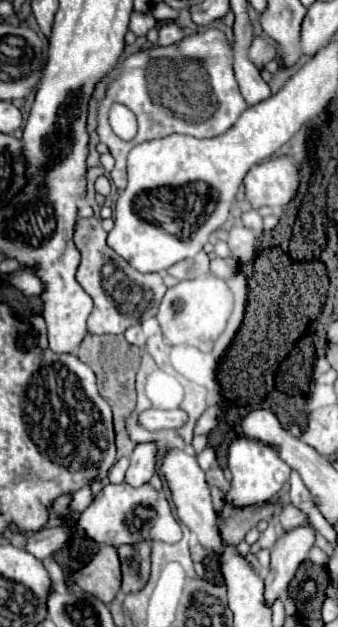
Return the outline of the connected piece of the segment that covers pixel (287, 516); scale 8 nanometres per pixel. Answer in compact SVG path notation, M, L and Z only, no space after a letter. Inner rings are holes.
M288 503L288 505L284 505L284 509L282 509L278 521L280 521L282 531L288 531L288 529L292 529L292 527L298 527L300 523L306 523L308 517L306 517L304 513L300 513L296 507L292 507L292 505Z

